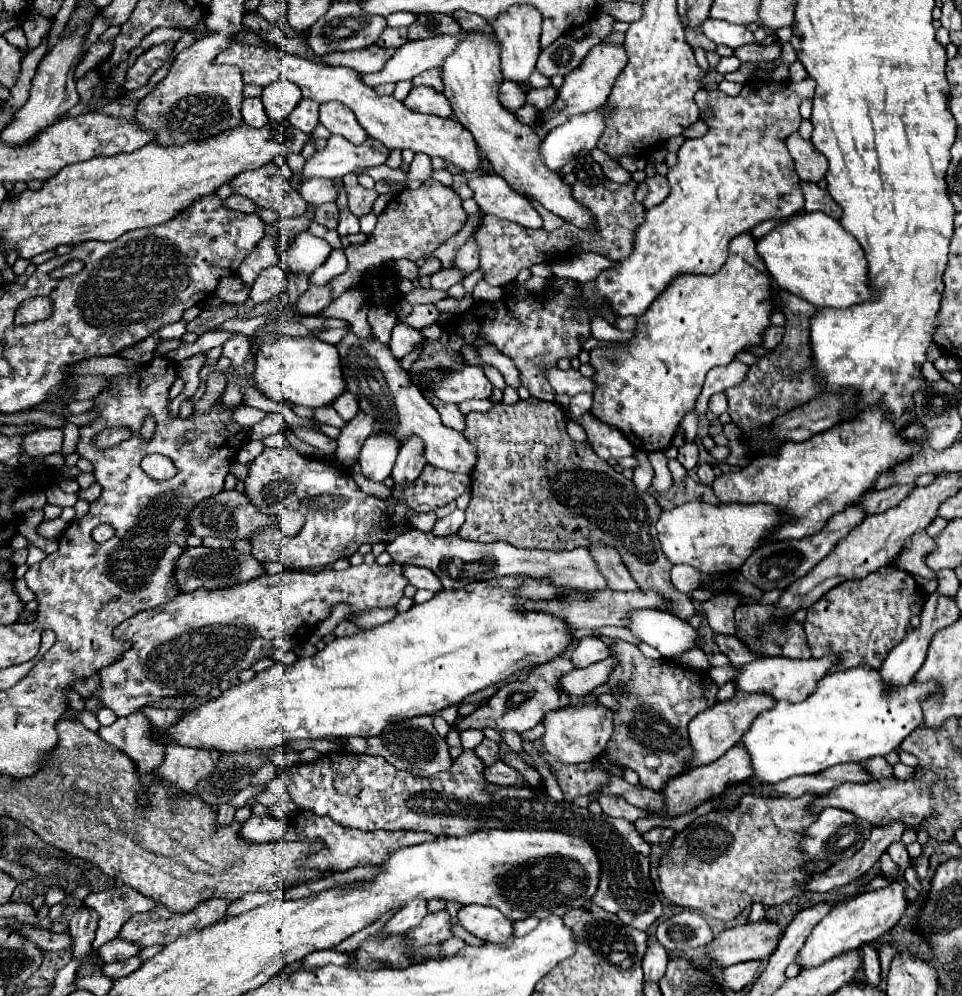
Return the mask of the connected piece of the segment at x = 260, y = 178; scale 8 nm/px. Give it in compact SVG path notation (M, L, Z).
M274 162L264 164L264 168L240 172L228 186L234 194L250 198L260 208L272 208L282 218L304 216L306 204L292 188L292 170L288 166L278 168Z

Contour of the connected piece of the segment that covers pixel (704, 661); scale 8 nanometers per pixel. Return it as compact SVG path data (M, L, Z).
M698 646L682 652L682 654L676 656L674 660L676 660L678 664L684 664L686 668L692 668L692 670L704 670L704 672L708 672L708 668L710 668L706 654L704 654Z

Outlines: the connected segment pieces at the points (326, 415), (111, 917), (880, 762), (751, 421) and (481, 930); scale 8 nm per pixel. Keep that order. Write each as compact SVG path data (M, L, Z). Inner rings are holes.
M332 406L316 408L316 410L314 410L314 418L316 418L318 422L324 422L324 424L330 424L330 426L336 426L336 428L346 426L346 422L338 416L338 412L336 412Z
M120 886L120 888L110 888L98 894L88 894L84 898L86 908L94 910L100 920L98 920L98 932L96 940L92 944L94 954L96 948L100 948L104 942L114 940L126 920L130 920L132 914L136 912L146 912L156 906L152 898L142 896L140 892L132 890L130 886Z
M876 756L876 758L872 758L872 760L864 760L862 764L868 768L868 772L870 772L876 780L878 780L880 776L882 776L882 778L892 776L892 766L890 766L884 758L880 758L880 756Z
M778 290L778 308L782 310L786 324L784 324L784 340L766 356L760 356L756 364L750 366L746 378L728 388L728 414L732 422L742 430L742 440L748 440L758 426L768 426L776 416L786 414L788 410L806 404L808 400L816 398L822 390L822 384L816 382L816 374L810 364L810 340L808 340L808 320L816 312L816 306L794 296L786 290Z
M462 906L458 912L460 924L484 942L504 942L512 936L512 922L490 906Z

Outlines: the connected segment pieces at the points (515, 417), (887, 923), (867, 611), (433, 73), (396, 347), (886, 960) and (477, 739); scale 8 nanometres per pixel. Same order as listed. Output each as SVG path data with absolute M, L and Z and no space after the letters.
M518 400L516 404L494 402L488 412L470 412L466 416L464 438L476 446L478 458L476 468L472 470L472 500L466 508L466 522L458 530L458 536L474 542L498 542L504 540L516 548L538 548L538 550L572 550L576 546L590 548L592 544L606 544L620 552L626 568L632 578L640 584L642 590L652 590L664 596L666 612L688 620L694 616L692 606L680 608L680 590L670 582L672 564L660 550L654 524L662 512L654 496L636 490L632 480L626 480L602 458L594 458L590 444L574 442L566 432L566 412L554 402L536 400Z
M892 882L888 888L882 890L870 890L864 894L858 894L854 898L848 898L840 904L836 904L810 932L804 946L798 950L794 962L800 968L814 968L824 964L826 960L832 960L844 952L862 948L862 944L870 944L872 940L878 940L884 932L888 932L904 914L906 898L904 888L898 882Z
M880 568L878 572L872 572L862 580L842 582L840 586L826 592L814 606L808 608L808 614L806 614L806 620L804 620L808 646L810 646L812 654L834 654L832 644L836 644L838 664L834 664L830 668L830 672L848 670L852 666L878 668L884 662L886 654L904 640L904 636L908 634L910 618L920 614L922 604L924 604L924 594L920 592L914 578L908 576L908 572L898 570L898 568Z
M432 68L432 70L424 70L420 76L416 76L412 80L414 86L430 86L436 92L442 92L442 84L440 84L440 70Z
M396 324L392 330L392 338L390 338L390 348L392 354L396 358L404 358L408 352L412 352L418 344L420 344L420 330L414 330L406 324Z
M886 944L886 946L882 946L882 950L878 952L878 956L880 956L880 964L882 964L882 978L886 978L888 970L890 970L890 962L896 956L896 950Z
M464 730L460 732L460 738L462 738L464 750L474 750L484 740L484 734L480 730Z

